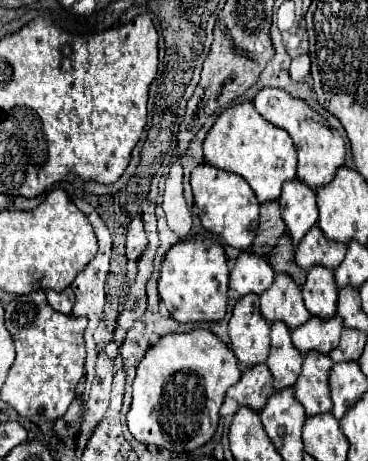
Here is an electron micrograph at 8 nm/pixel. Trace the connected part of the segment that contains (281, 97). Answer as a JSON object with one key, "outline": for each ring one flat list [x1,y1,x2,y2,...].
{"outline":[[262,87,256,97,254,97,254,107,256,111,268,119,270,123,282,127,288,131,288,135,292,137,296,151,298,151,298,179,308,183,310,187,318,189,322,185,326,185,336,169,344,163,344,155,346,155,346,145,342,135,338,135,336,129,328,127,324,123,324,119,312,109,308,107,306,101,292,97,288,91,284,89,276,89,276,87]]}

